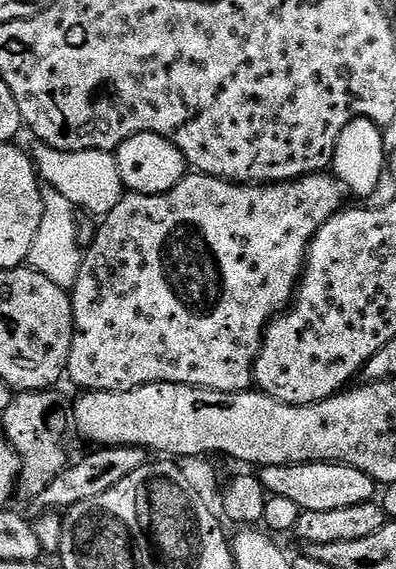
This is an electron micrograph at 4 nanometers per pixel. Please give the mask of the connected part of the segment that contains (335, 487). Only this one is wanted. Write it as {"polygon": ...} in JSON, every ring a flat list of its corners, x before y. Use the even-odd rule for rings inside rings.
{"polygon":[[335,462,269,464,259,469,258,475,269,496,290,498,290,502,294,502,306,512,310,510,338,510,342,506,367,504,378,492,376,481,371,480,367,474,348,464]]}

